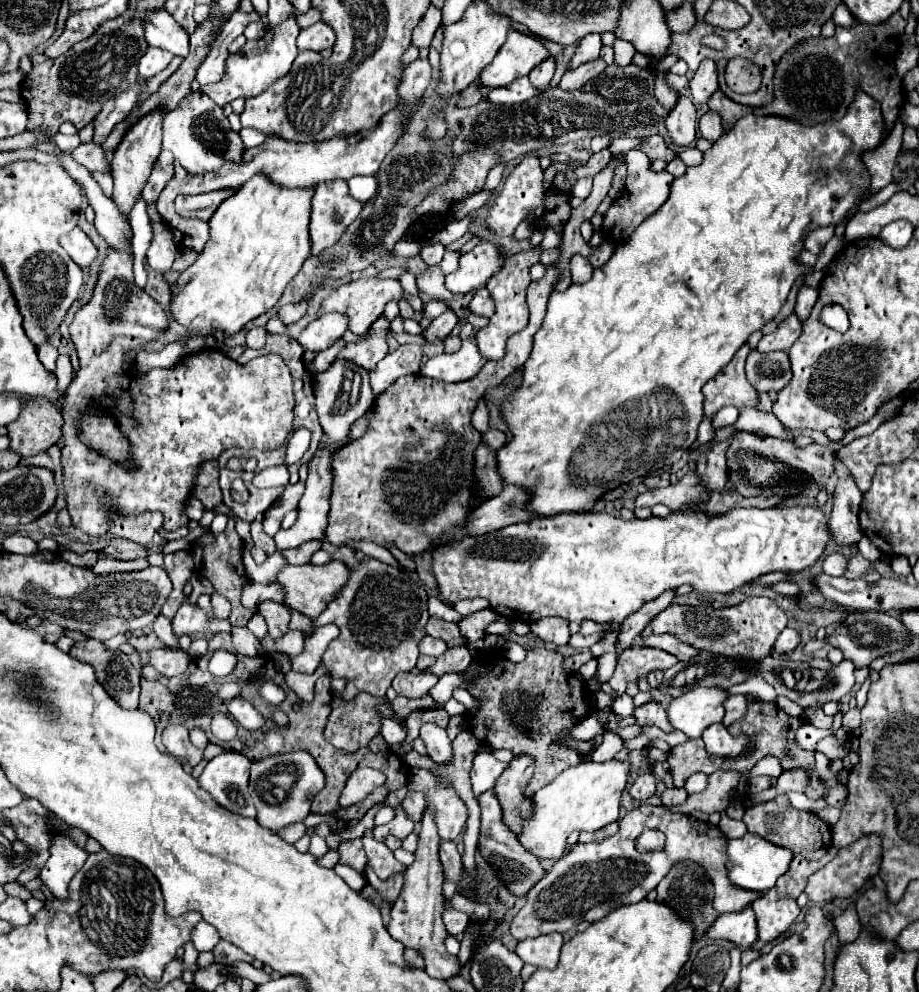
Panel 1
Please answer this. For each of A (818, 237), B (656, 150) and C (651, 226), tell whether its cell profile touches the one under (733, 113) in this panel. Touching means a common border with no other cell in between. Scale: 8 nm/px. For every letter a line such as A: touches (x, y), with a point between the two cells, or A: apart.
A: apart
B: apart
C: touches (736, 121)

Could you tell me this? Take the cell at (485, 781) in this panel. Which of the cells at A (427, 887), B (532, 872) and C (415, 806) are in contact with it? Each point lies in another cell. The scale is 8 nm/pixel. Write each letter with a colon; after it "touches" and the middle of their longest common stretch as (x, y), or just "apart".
A: apart
B: touches (485, 791)
C: apart

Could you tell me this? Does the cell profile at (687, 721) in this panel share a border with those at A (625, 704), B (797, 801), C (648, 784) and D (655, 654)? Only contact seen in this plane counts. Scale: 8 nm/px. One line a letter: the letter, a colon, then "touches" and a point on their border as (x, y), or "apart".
A: apart
B: apart
C: apart
D: apart

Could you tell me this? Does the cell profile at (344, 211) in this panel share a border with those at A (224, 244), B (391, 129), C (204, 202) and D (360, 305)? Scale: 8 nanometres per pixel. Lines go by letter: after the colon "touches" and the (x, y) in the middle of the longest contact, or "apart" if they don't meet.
A: touches (309, 221)
B: touches (331, 180)
C: apart
D: apart

